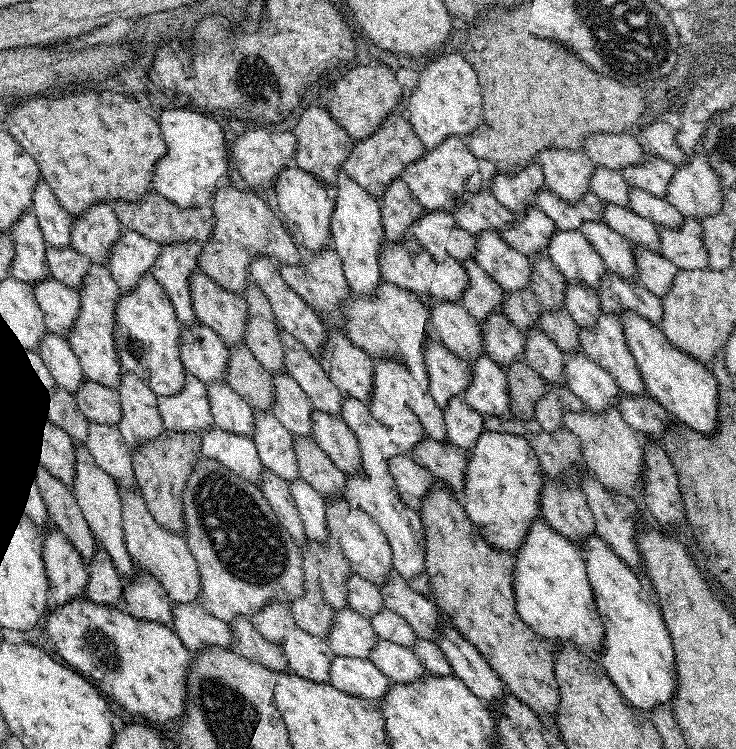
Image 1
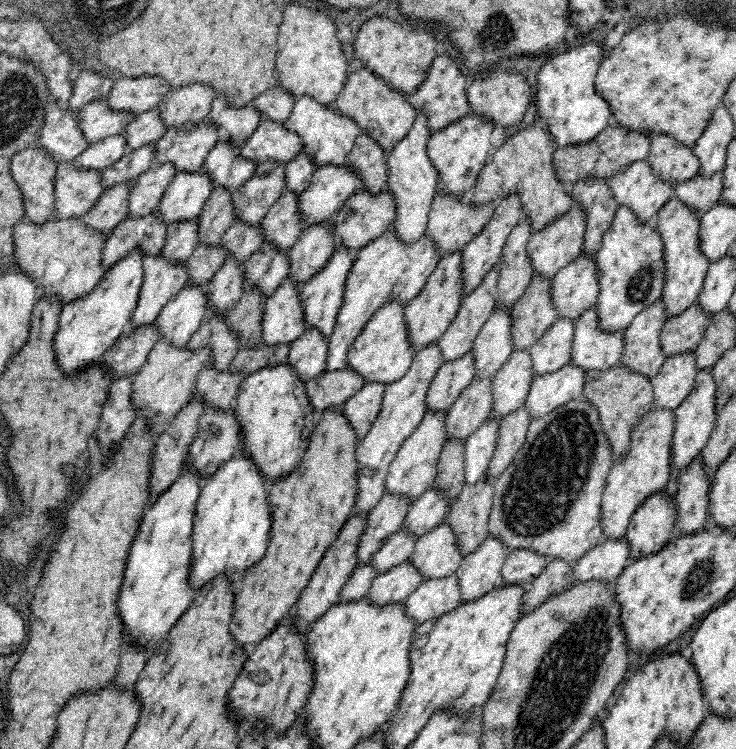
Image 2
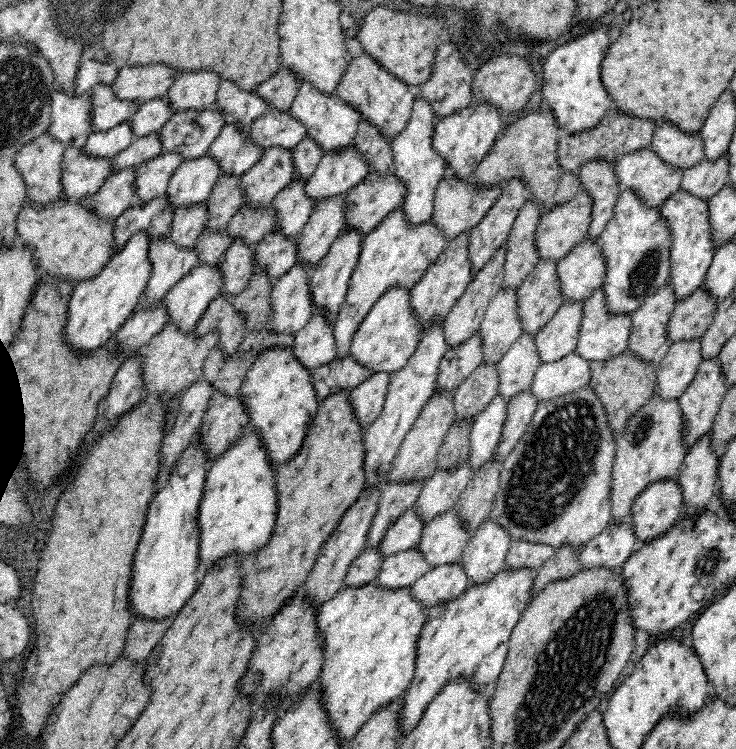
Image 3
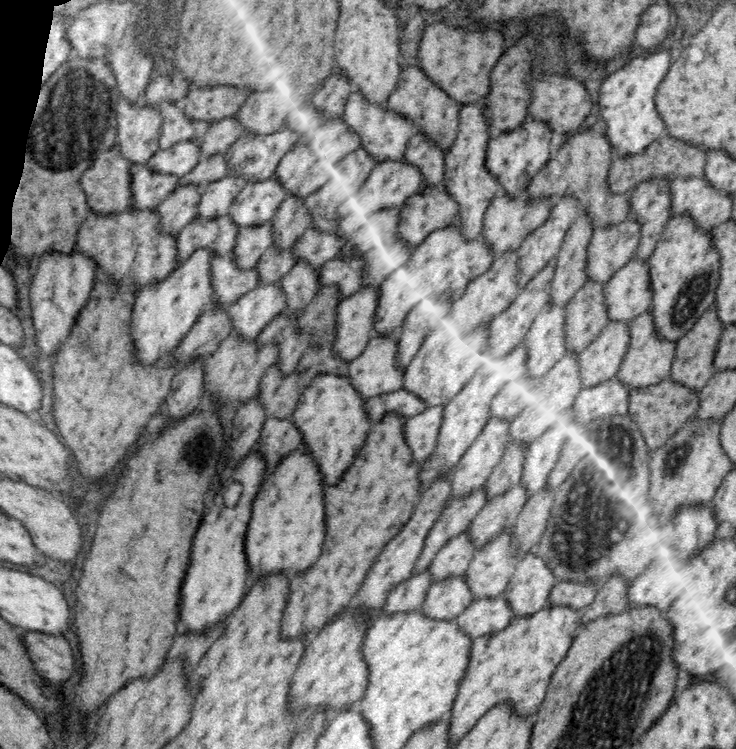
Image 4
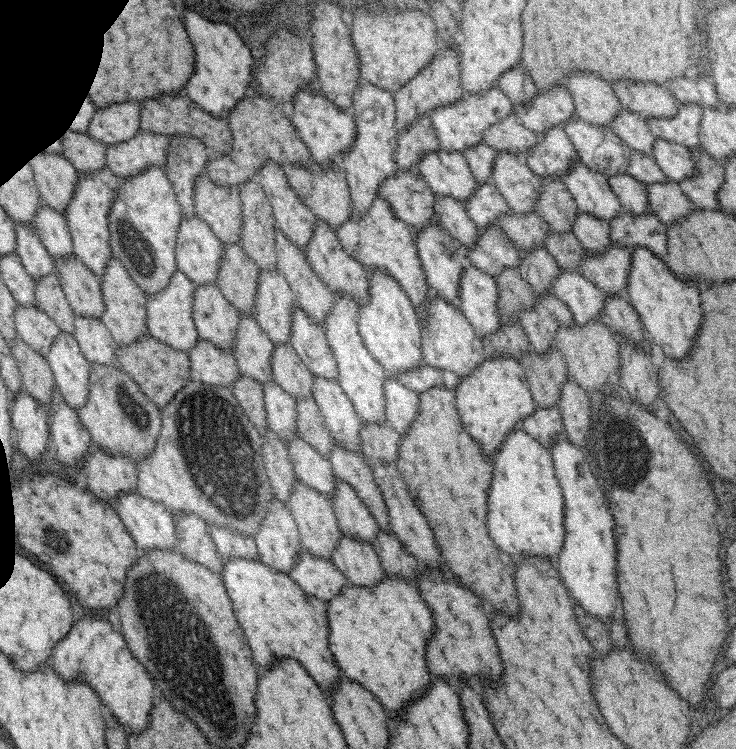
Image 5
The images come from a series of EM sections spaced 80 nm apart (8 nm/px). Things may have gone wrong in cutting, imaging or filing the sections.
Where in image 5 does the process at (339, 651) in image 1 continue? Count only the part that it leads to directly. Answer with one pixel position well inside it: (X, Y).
(318, 534)

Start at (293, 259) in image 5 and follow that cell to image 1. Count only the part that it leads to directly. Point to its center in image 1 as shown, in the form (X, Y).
(307, 373)

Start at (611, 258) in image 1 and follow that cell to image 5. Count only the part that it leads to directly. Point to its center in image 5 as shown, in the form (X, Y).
(632, 195)

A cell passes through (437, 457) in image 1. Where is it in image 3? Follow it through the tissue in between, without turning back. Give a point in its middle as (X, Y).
(344, 376)

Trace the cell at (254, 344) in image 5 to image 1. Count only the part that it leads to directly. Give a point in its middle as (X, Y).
(274, 445)

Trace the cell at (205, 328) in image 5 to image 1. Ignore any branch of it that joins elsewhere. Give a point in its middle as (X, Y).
(230, 414)

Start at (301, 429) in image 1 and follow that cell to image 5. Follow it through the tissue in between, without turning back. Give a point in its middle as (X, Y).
(273, 313)

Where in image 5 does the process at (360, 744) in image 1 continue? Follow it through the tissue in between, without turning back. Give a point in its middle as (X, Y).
(279, 622)

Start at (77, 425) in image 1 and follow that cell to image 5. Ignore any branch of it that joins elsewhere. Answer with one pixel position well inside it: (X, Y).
(49, 297)

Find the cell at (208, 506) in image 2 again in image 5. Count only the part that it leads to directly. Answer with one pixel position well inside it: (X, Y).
(525, 517)

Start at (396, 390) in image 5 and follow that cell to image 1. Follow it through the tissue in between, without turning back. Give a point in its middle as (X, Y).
(412, 483)

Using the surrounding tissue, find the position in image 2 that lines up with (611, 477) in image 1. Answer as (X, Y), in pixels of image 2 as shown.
(158, 432)

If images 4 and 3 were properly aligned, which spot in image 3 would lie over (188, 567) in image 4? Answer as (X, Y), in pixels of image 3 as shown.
(147, 536)

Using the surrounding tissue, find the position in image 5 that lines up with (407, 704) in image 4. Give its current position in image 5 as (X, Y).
(389, 686)

